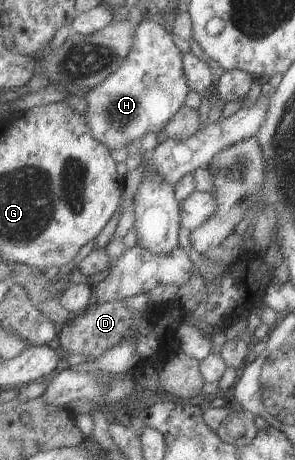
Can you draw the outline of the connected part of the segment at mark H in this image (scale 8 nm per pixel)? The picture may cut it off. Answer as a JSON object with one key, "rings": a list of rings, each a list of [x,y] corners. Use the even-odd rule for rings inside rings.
{"rings":[[[146,16],[137,26],[134,46],[128,55],[127,61],[114,73],[111,74],[100,86],[94,87],[84,97],[88,102],[87,119],[91,124],[93,133],[111,150],[124,147],[133,150],[139,146],[139,141],[147,132],[164,131],[168,121],[179,112],[186,102],[186,96],[190,91],[185,64],[184,53],[176,46],[170,25],[157,24],[149,21]]]}

